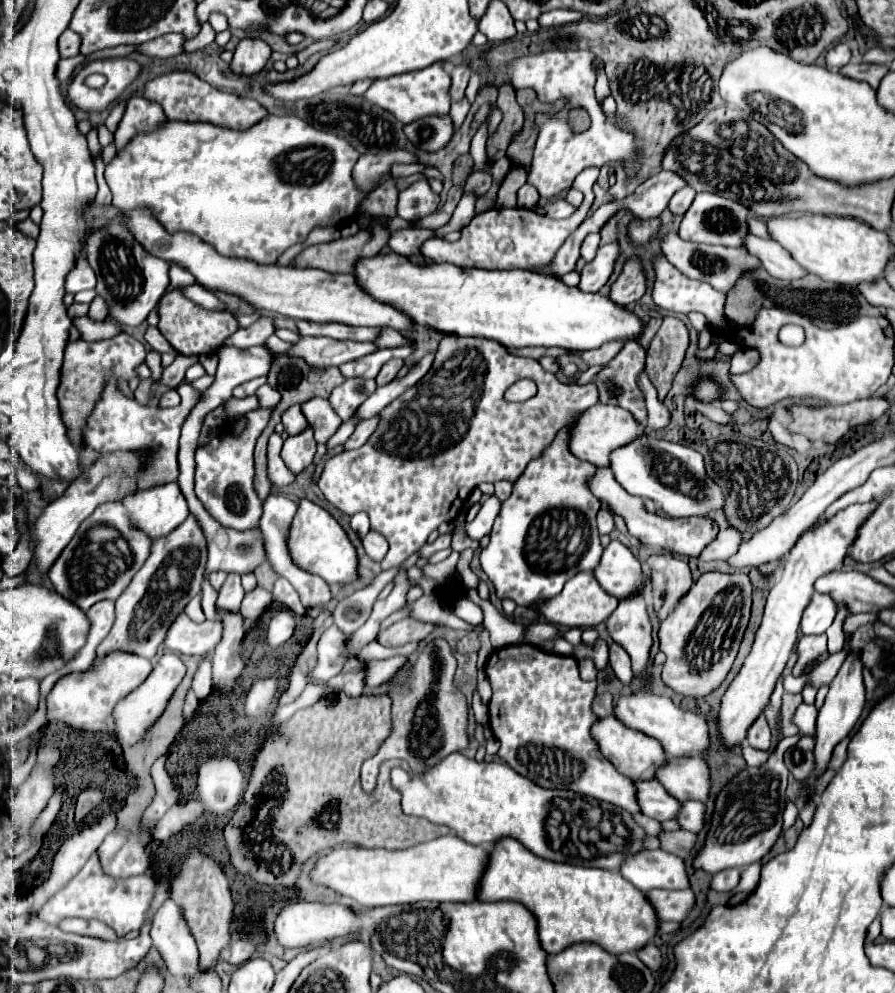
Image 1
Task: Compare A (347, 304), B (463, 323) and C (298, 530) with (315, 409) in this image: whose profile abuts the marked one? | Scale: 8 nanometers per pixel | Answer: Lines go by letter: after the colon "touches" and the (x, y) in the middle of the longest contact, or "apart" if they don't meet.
A: apart
B: apart
C: apart

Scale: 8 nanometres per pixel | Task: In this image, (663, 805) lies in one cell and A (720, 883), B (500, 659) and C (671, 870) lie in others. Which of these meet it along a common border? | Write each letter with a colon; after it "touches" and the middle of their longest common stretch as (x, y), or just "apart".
A: apart
B: touches (637, 796)
C: apart

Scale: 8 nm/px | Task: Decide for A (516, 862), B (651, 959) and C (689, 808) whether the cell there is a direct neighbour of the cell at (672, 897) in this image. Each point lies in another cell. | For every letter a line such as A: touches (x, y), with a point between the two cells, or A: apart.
A: touches (653, 906)
B: apart
C: apart

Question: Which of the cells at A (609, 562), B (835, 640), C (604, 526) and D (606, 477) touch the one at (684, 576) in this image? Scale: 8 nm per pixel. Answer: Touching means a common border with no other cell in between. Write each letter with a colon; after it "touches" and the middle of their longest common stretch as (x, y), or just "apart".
A: touches (650, 581)
B: apart
C: apart
D: touches (667, 553)

